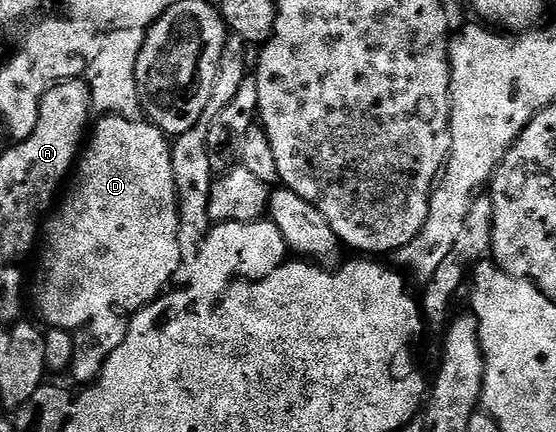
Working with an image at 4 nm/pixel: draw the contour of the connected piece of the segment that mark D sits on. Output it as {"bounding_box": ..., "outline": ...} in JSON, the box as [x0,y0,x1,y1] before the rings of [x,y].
{"bounding_box":[30,114,182,332],"outline":[[[105,114],[97,118],[90,131],[90,138],[79,156],[78,162],[74,167],[74,174],[55,208],[56,216],[52,219],[52,224],[45,226],[42,231],[42,247],[44,243],[44,252],[40,255],[40,268],[36,271],[36,288],[31,288],[30,299],[36,302],[36,307],[40,310],[40,315],[45,319],[49,328],[60,328],[64,331],[75,332],[77,328],[84,327],[90,320],[101,316],[104,312],[113,309],[119,309],[124,313],[135,313],[141,307],[148,303],[153,303],[165,294],[168,282],[176,275],[176,270],[182,267],[179,255],[178,233],[179,233],[179,209],[176,204],[176,193],[174,183],[174,172],[171,164],[171,146],[169,136],[165,135],[159,127],[156,127],[151,121],[143,121],[133,117],[128,118],[125,115]]]}

